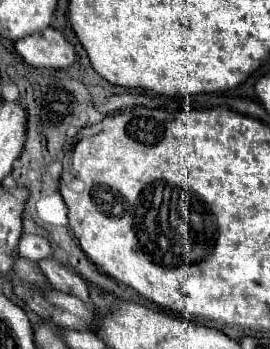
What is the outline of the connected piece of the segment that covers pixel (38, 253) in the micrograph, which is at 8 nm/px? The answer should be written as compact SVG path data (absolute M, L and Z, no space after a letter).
M22 235L20 239L20 245L18 245L18 255L20 257L26 257L30 261L40 261L40 259L48 259L48 257L54 257L52 253L52 247L48 243L48 239L40 237L40 235Z

